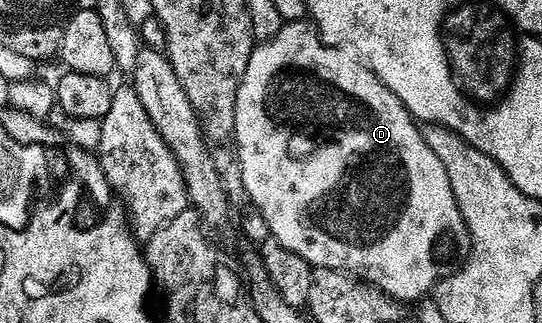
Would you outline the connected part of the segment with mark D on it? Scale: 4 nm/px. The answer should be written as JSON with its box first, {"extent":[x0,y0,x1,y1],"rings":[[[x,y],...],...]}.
{"extent":[234,20,472,304],"rings":[[[297,20],[285,22],[284,26],[273,38],[265,38],[253,45],[252,55],[246,64],[246,72],[238,84],[238,96],[234,108],[234,143],[236,142],[235,161],[242,168],[242,184],[248,193],[251,205],[262,212],[268,225],[268,233],[275,238],[282,248],[290,248],[290,252],[298,252],[302,260],[315,268],[343,270],[370,286],[377,286],[382,293],[396,299],[401,304],[416,302],[433,293],[436,283],[441,278],[449,278],[456,273],[458,267],[468,256],[472,248],[472,238],[468,235],[466,224],[462,220],[462,212],[454,200],[454,192],[450,188],[450,176],[446,176],[446,168],[442,168],[442,160],[430,152],[430,144],[426,144],[421,127],[417,125],[408,109],[378,80],[378,76],[361,60],[354,51],[346,46],[329,46],[319,34],[311,21]]]}

